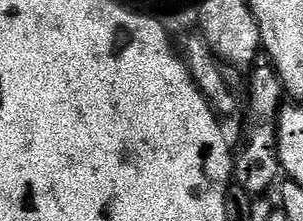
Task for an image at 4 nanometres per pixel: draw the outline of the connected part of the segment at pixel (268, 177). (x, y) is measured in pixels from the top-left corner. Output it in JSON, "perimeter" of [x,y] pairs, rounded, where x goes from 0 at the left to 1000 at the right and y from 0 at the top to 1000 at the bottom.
{"perimeter":[[[851,249],[822,344],[822,498],[809,516],[809,584],[795,597],[795,638],[779,638],[769,692],[769,814],[779,846],[815,860],[838,896],[861,896],[901,828],[917,828],[914,796],[931,792],[927,724],[914,674],[914,543],[927,529],[934,457],[947,421],[927,380],[908,299],[888,258]]]}

